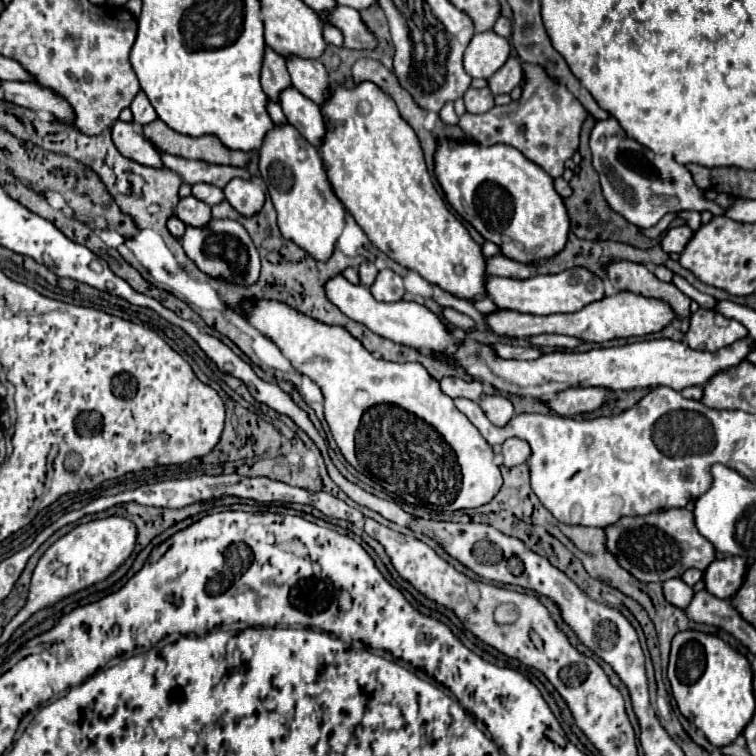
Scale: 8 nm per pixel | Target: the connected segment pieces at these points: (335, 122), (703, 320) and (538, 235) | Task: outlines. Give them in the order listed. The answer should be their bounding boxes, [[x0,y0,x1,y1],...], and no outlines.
[[320,83,488,301],[686,309,748,351],[434,139,570,263]]

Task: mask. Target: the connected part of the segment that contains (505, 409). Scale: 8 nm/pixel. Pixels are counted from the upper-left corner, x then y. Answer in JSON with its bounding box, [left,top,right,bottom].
[480,395,514,427]

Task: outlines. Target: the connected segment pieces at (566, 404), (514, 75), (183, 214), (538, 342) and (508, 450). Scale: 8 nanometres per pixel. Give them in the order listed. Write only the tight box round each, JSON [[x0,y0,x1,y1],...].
[[548,387,612,417],[488,57,522,95],[176,195,212,227],[530,335,582,349],[502,437,532,467]]

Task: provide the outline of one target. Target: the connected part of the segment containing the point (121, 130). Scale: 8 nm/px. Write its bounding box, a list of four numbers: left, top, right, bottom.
[112,119,162,169]

